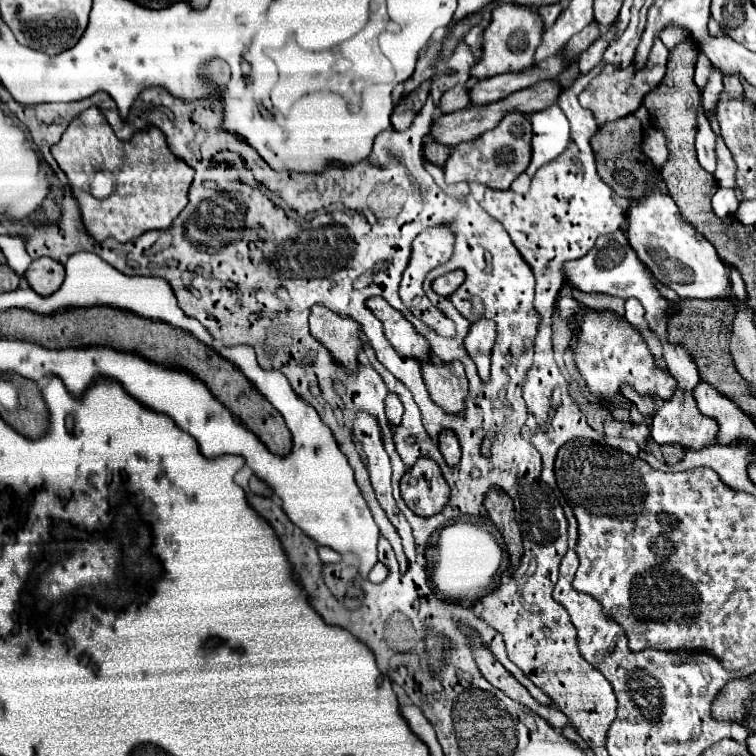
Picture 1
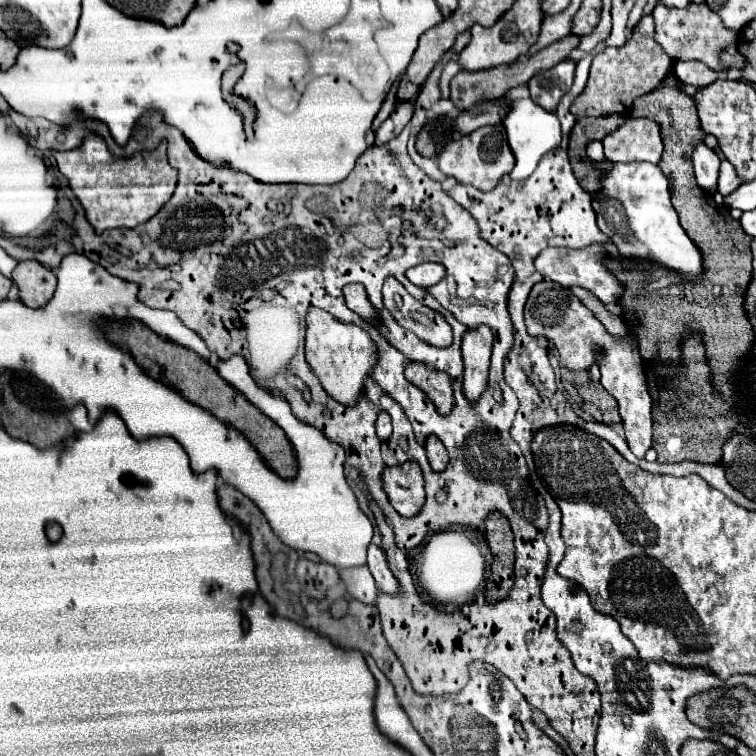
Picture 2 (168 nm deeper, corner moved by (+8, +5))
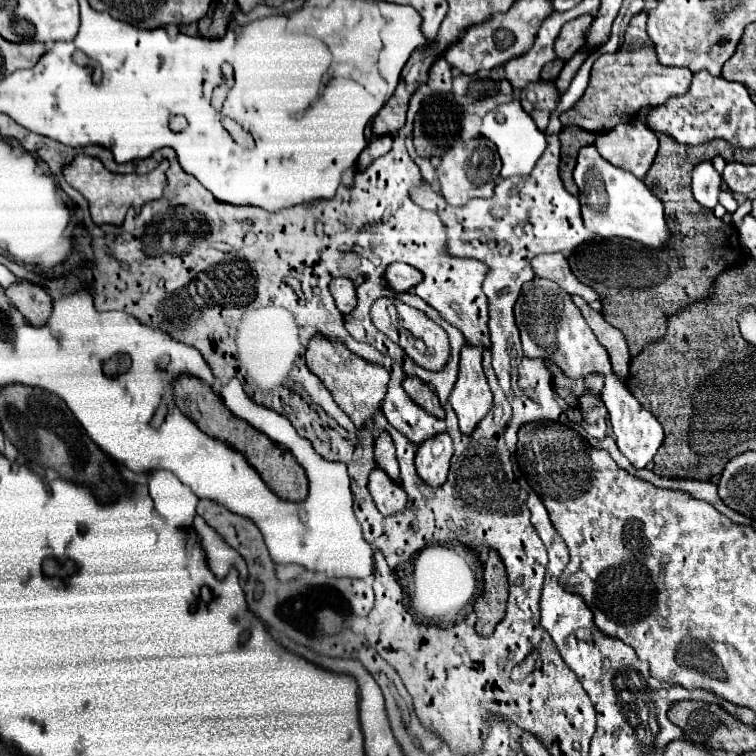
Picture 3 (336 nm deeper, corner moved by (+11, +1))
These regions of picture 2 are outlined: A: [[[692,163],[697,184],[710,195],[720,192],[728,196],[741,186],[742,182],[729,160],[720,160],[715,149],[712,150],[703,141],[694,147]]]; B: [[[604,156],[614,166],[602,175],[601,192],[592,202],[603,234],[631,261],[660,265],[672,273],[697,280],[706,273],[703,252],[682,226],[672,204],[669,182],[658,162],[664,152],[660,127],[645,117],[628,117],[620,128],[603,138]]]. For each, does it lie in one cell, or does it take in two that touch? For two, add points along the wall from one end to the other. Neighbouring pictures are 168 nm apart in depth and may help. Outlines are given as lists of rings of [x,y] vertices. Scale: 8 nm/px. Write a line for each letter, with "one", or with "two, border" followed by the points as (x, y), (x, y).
A: two, border (720, 160), (717, 172), (718, 191)
B: two, border (614, 163), (651, 161), (657, 164)

